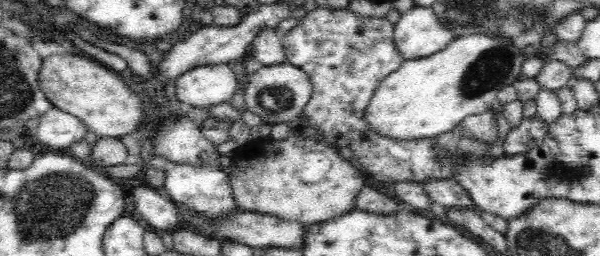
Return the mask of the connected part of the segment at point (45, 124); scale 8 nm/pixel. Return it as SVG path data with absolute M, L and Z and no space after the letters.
M55 106L38 117L39 126L34 132L35 138L49 149L61 149L77 141L82 141L88 131L86 125L74 115L69 115Z

